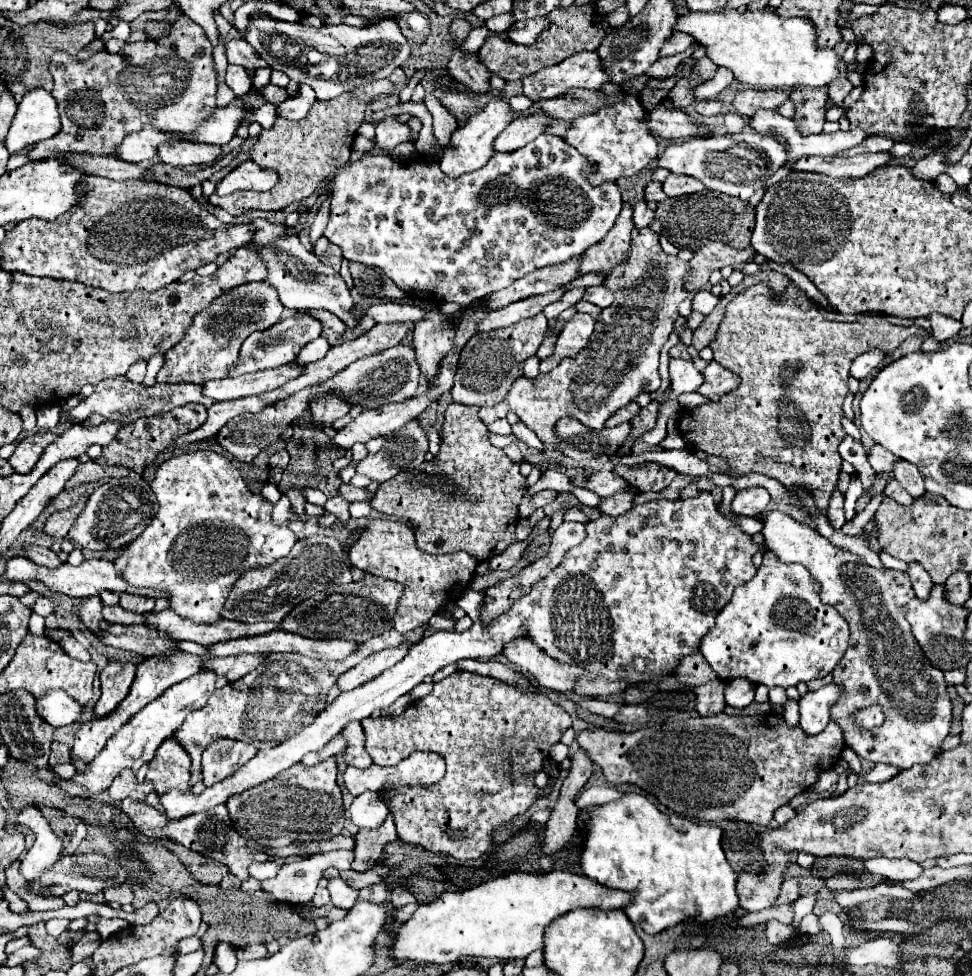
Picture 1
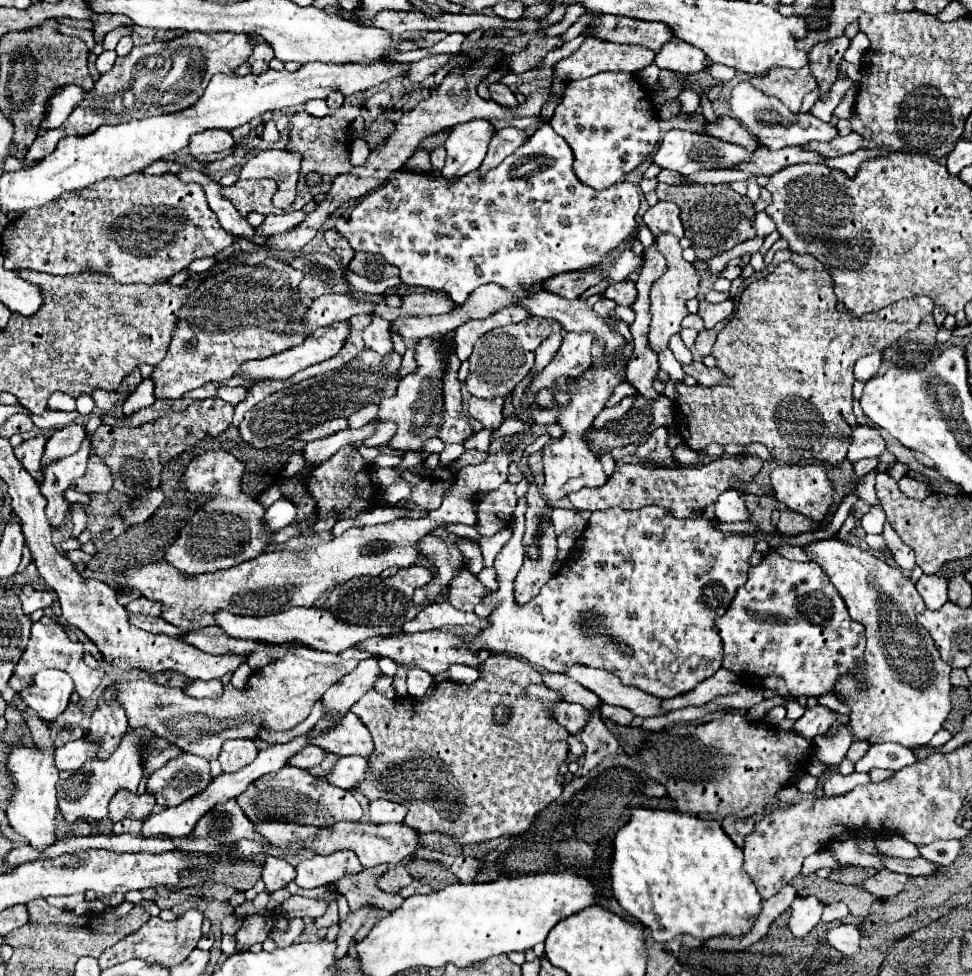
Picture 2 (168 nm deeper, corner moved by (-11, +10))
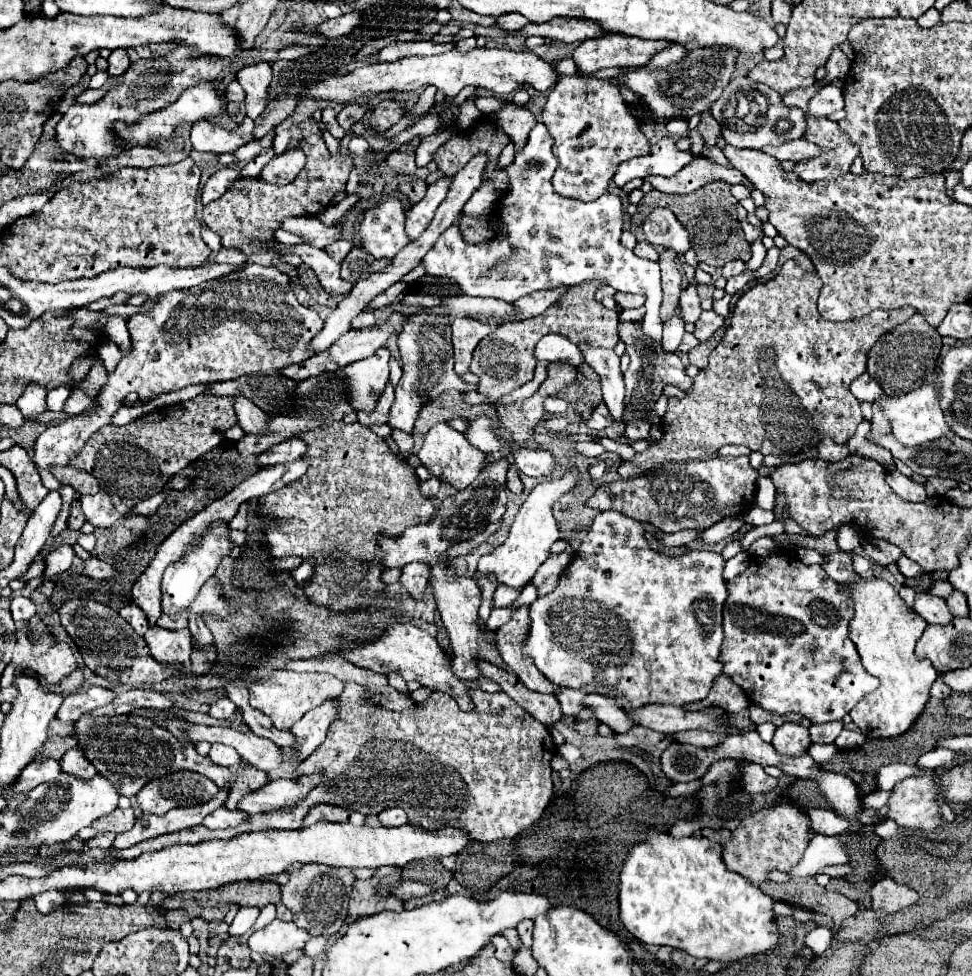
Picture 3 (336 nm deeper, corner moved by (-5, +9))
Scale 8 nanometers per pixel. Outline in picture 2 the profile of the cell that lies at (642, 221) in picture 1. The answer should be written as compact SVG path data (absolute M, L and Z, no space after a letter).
M657 202L645 212L643 220L655 238L661 234L673 234L677 238L683 238L685 230L679 220L679 206L675 206L673 202Z

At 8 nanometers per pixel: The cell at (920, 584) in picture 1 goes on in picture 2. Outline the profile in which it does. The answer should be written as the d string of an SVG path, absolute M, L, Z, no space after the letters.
M923 574L917 582L917 590L929 610L939 610L947 602L947 580L941 576Z

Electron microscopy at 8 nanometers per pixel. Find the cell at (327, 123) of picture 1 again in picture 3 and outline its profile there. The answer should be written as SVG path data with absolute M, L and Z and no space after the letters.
M311 133L309 137L299 141L299 149L307 155L307 165L297 175L297 179L277 191L277 187L266 184L259 179L240 178L229 185L225 195L219 199L207 203L203 207L203 219L207 227L221 237L223 247L237 247L241 249L249 263L257 265L275 265L281 271L289 273L291 277L297 275L295 267L283 263L279 259L279 253L273 249L265 249L261 241L273 239L273 231L279 229L281 221L285 217L297 217L297 215L317 215L331 203L331 199L337 193L345 191L349 171L353 167L353 159L349 157L333 157L323 141L321 133Z

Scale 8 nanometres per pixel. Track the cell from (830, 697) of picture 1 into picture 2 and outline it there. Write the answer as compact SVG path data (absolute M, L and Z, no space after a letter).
M815 706L815 708L805 710L805 714L795 722L791 732L799 734L799 736L803 736L807 740L813 740L819 734L825 734L833 722L847 724L849 718L841 716L841 714L835 714L825 706Z

